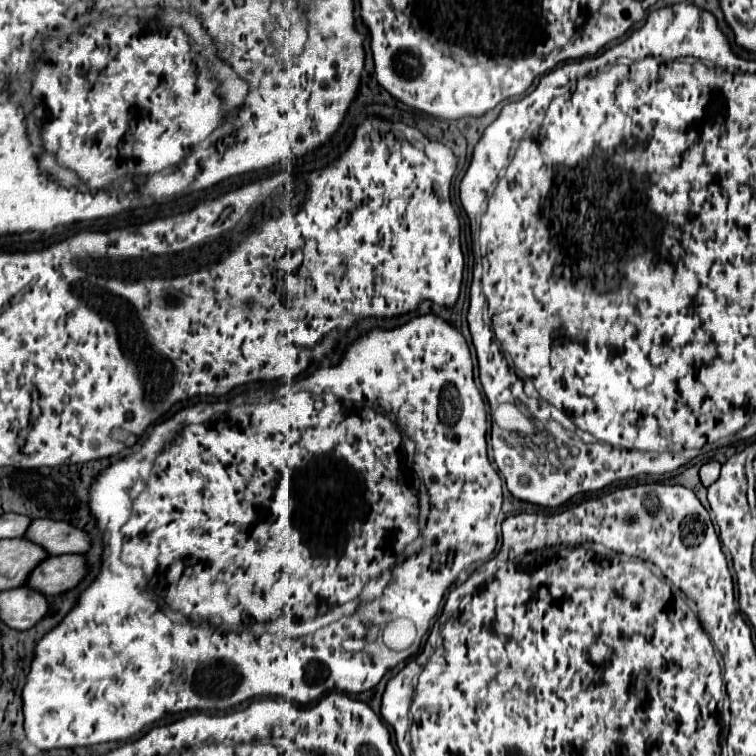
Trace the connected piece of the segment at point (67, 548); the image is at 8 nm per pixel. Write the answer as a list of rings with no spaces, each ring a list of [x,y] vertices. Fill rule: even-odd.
[[[52,519],[32,521],[32,525],[26,531],[26,539],[42,545],[52,555],[62,553],[84,555],[92,547],[92,537],[86,531],[72,527],[70,523]]]

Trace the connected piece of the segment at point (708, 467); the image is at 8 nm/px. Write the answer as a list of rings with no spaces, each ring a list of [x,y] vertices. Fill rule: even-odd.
[[[708,461],[700,467],[700,481],[704,487],[710,487],[720,475],[720,463],[718,461]]]

